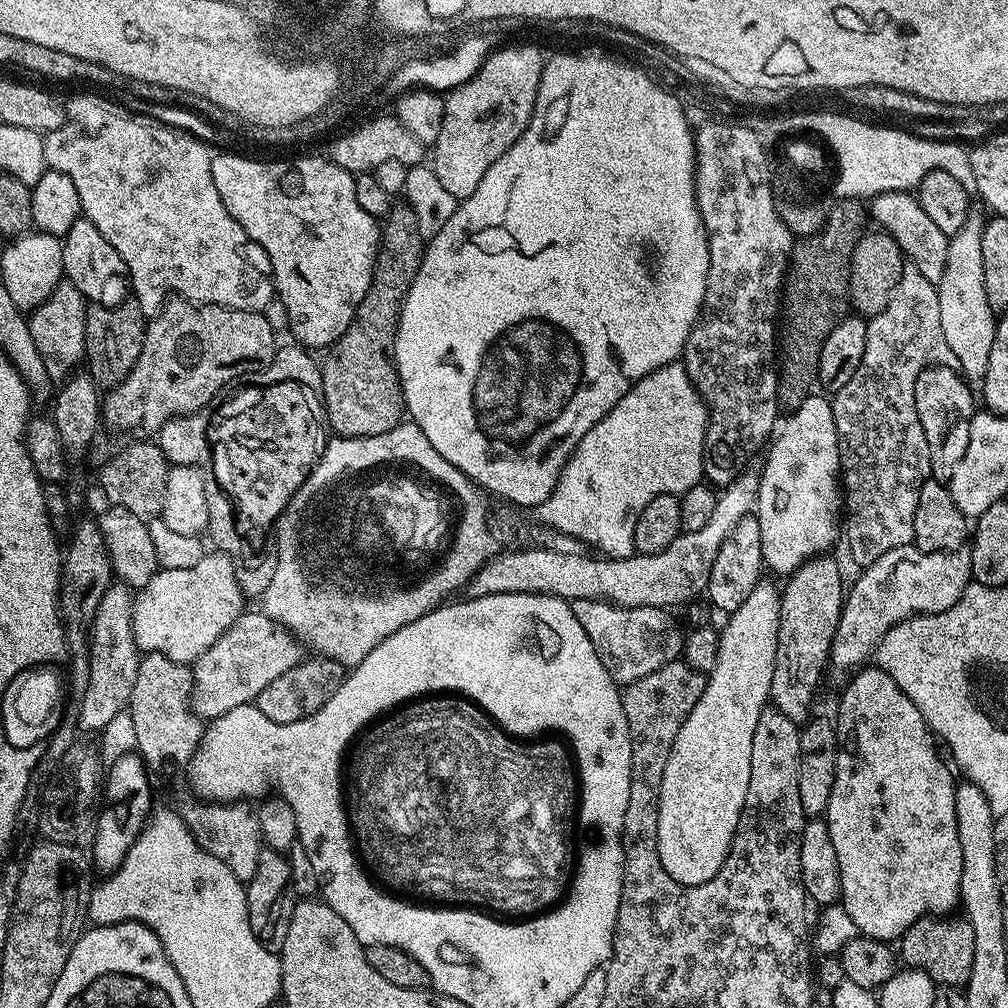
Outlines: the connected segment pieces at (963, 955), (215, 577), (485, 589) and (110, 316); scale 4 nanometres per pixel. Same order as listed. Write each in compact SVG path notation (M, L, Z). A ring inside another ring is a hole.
M951 915L923 916L914 922L914 926L905 930L898 941L899 959L905 965L930 974L938 986L967 985L974 966L974 929L967 918L952 919L956 918Z
M209 551L202 562L190 566L190 570L166 570L160 568L146 582L146 586L135 593L132 602L132 633L134 642L141 653L161 652L179 664L193 665L196 659L224 633L245 611L246 597L240 591L238 578L234 574L232 560L221 551Z
M745 470L741 472L736 479L730 481L723 491L717 495L714 514L702 525L702 530L681 532L680 535L674 538L674 542L670 542L670 546L666 546L666 550L655 552L649 556L633 554L623 558L596 558L600 560L594 560L590 557L590 554L585 554L583 556L579 556L578 554L558 554L555 550L546 550L545 548L538 548L535 546L520 546L515 549L517 552L504 552L501 556L499 556L499 554L493 555L470 579L468 579L467 584L465 584L462 589L463 595L467 597L467 599L473 600L474 598L486 598L490 594L522 594L523 592L537 592L538 594L546 594L547 596L557 596L558 598L562 598L569 602L573 600L607 600L610 604L617 604L619 608L663 608L665 610L672 610L672 607L674 607L675 604L688 604L695 598L695 596L703 597L705 593L707 593L708 583L710 582L710 570L714 566L714 558L718 556L718 549L730 534L730 530L734 530L734 526L738 526L738 522L743 518L743 516L753 515L759 489L759 471L753 470L753 472L751 472L751 470Z
M135 298L123 300L118 306L102 306L92 304L86 314L86 342L84 343L84 360L86 361L86 371L101 389L107 390L116 388L134 370L138 362L138 354L142 354L142 342L144 341L144 329L146 327L146 317L142 306L138 306Z

